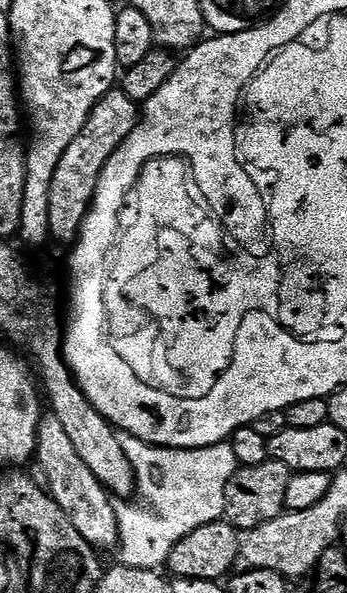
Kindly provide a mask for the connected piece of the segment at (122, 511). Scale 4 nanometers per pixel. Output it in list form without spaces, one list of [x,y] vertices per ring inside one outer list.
[[[119,432],[120,447],[134,468],[136,493],[150,504],[150,509],[134,503],[117,506],[121,564],[133,569],[161,570],[170,560],[172,547],[184,535],[213,521],[223,520],[226,492],[234,472],[239,469],[236,451],[229,443],[203,449],[161,449]]]

